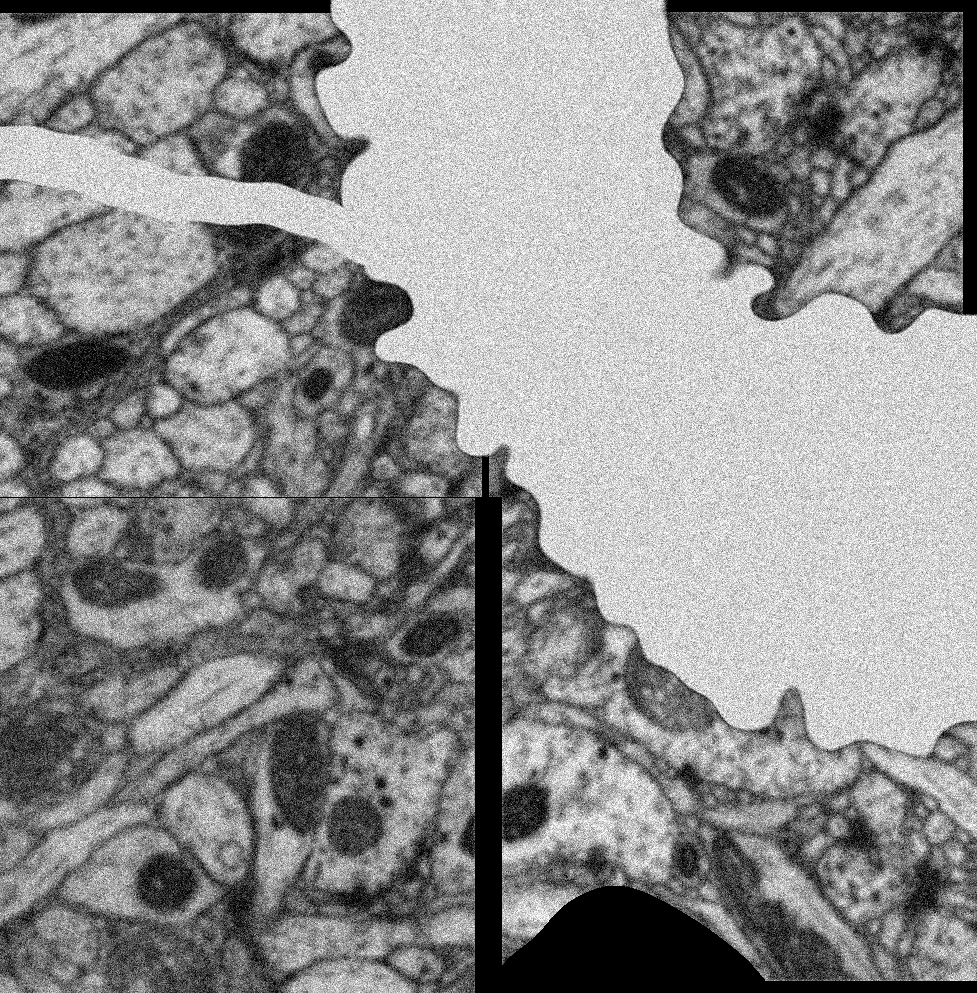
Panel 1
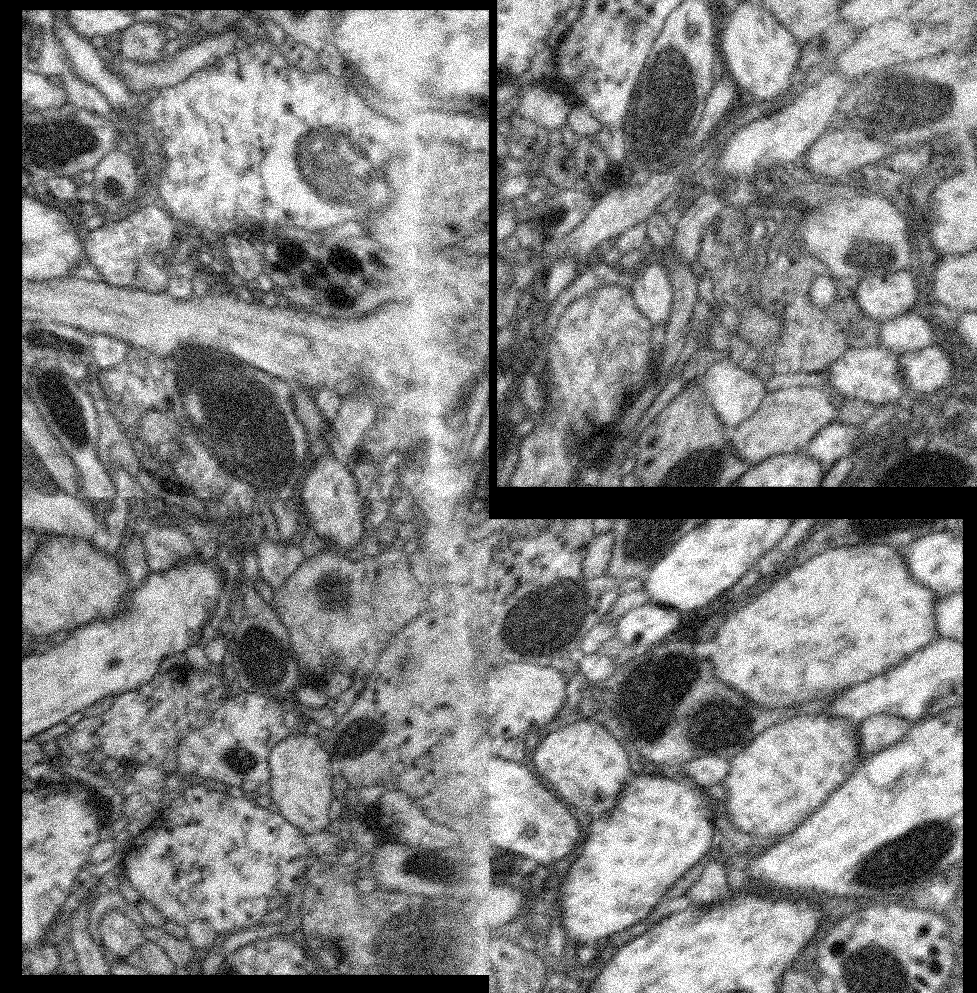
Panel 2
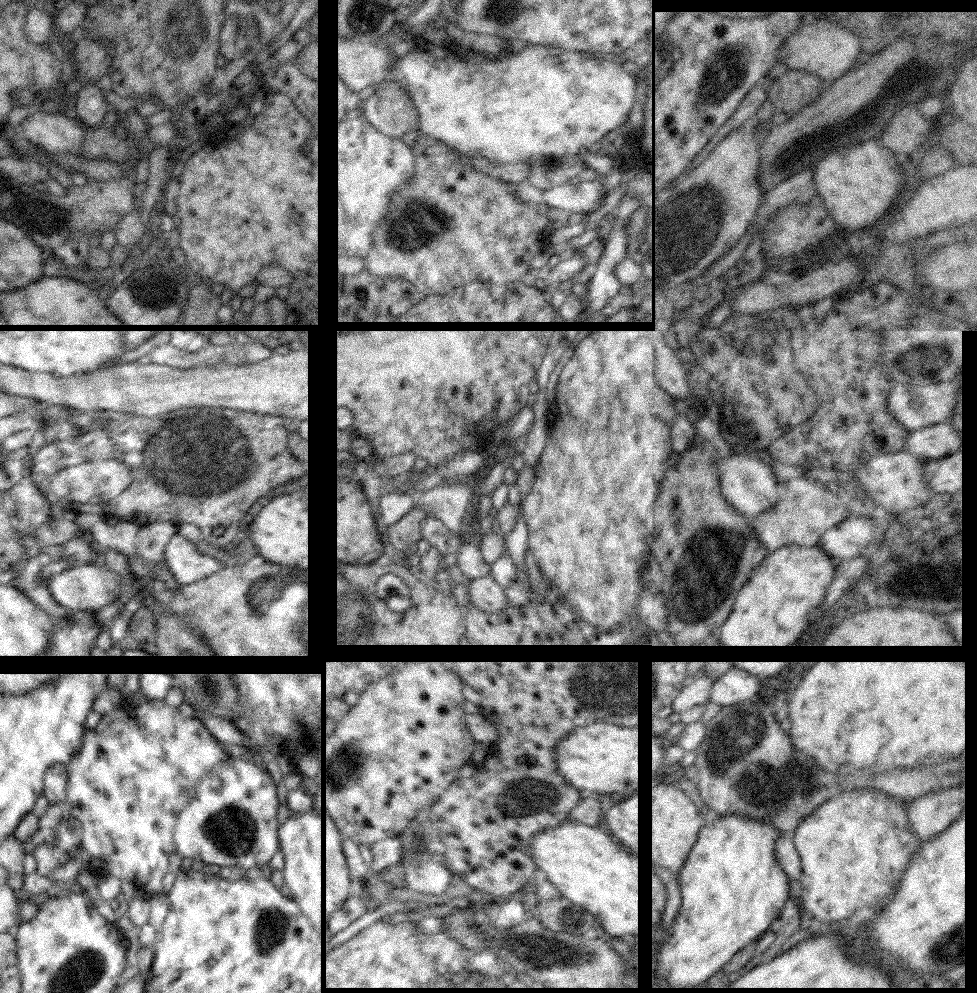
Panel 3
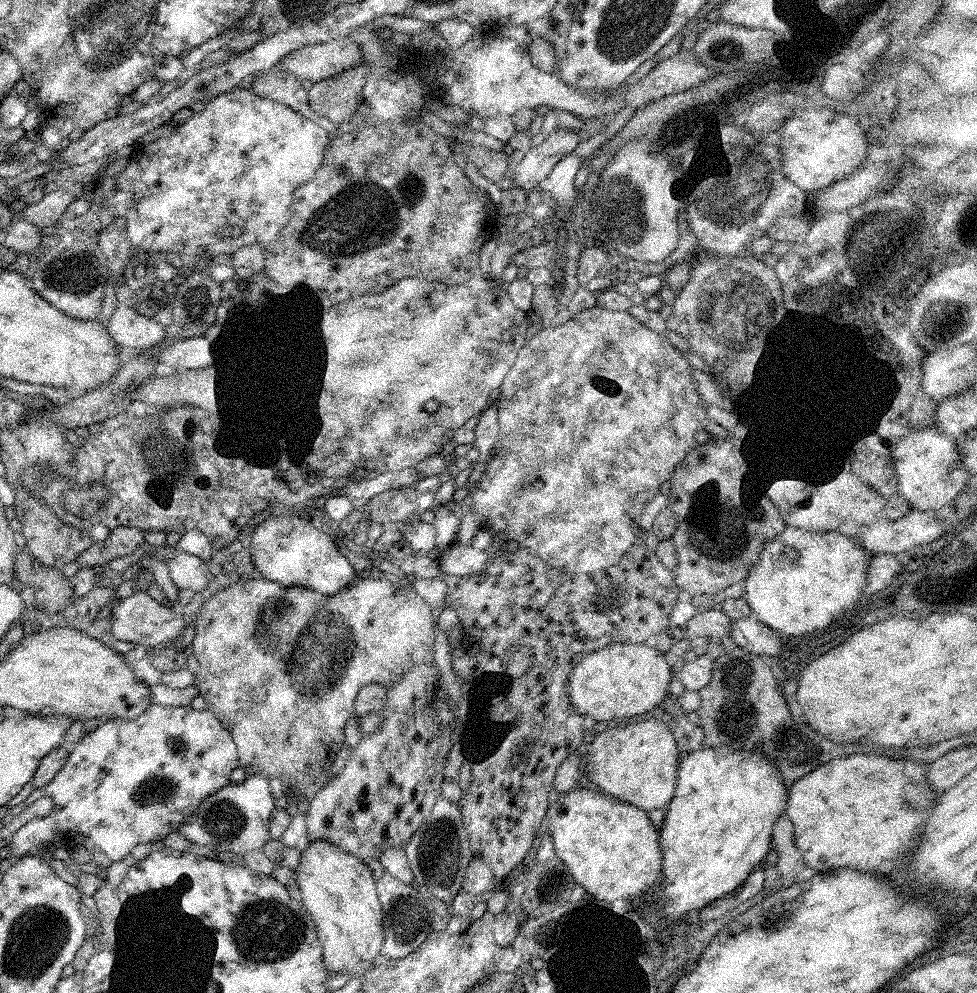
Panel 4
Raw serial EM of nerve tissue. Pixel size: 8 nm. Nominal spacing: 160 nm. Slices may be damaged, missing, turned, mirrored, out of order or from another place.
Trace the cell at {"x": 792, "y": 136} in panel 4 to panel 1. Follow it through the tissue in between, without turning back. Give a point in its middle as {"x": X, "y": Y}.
{"x": 203, "y": 810}

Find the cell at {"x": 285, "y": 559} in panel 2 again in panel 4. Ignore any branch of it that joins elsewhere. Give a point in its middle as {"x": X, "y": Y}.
{"x": 186, "y": 572}

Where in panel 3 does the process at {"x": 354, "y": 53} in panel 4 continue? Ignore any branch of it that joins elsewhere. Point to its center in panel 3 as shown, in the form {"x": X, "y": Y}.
{"x": 360, "y": 66}

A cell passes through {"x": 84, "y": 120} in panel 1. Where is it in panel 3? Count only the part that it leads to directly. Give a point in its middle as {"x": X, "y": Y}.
{"x": 928, "y": 817}

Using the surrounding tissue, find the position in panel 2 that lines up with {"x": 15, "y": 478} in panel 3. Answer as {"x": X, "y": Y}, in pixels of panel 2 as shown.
{"x": 81, "y": 432}

